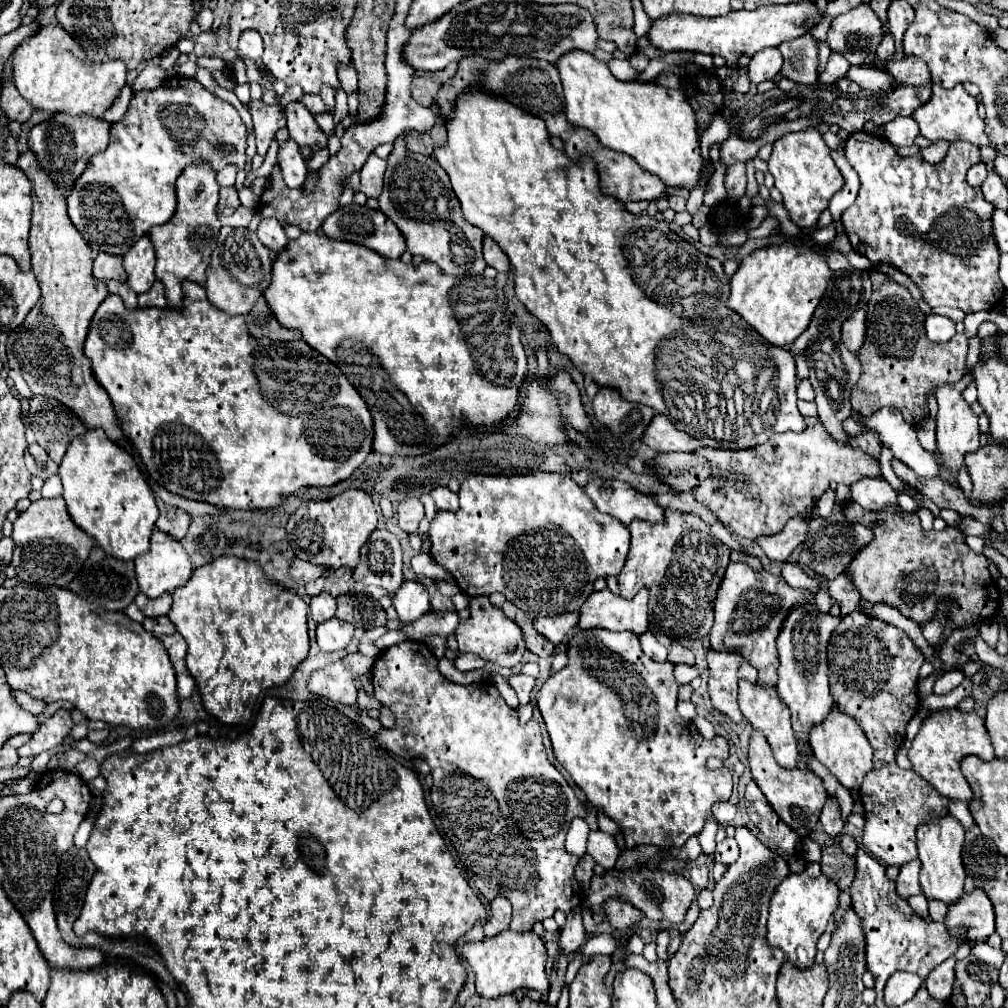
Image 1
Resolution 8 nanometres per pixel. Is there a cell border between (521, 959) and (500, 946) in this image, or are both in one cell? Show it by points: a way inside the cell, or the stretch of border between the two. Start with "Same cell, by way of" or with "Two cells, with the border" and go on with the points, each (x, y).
Same cell, by way of (513, 951)

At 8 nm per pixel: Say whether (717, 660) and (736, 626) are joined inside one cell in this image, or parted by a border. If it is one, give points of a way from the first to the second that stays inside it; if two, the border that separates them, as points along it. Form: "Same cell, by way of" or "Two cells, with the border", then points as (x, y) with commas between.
Two cells, with the border (710, 646), (718, 651), (741, 652), (749, 661), (749, 664), (752, 664), (757, 669), (757, 682)

